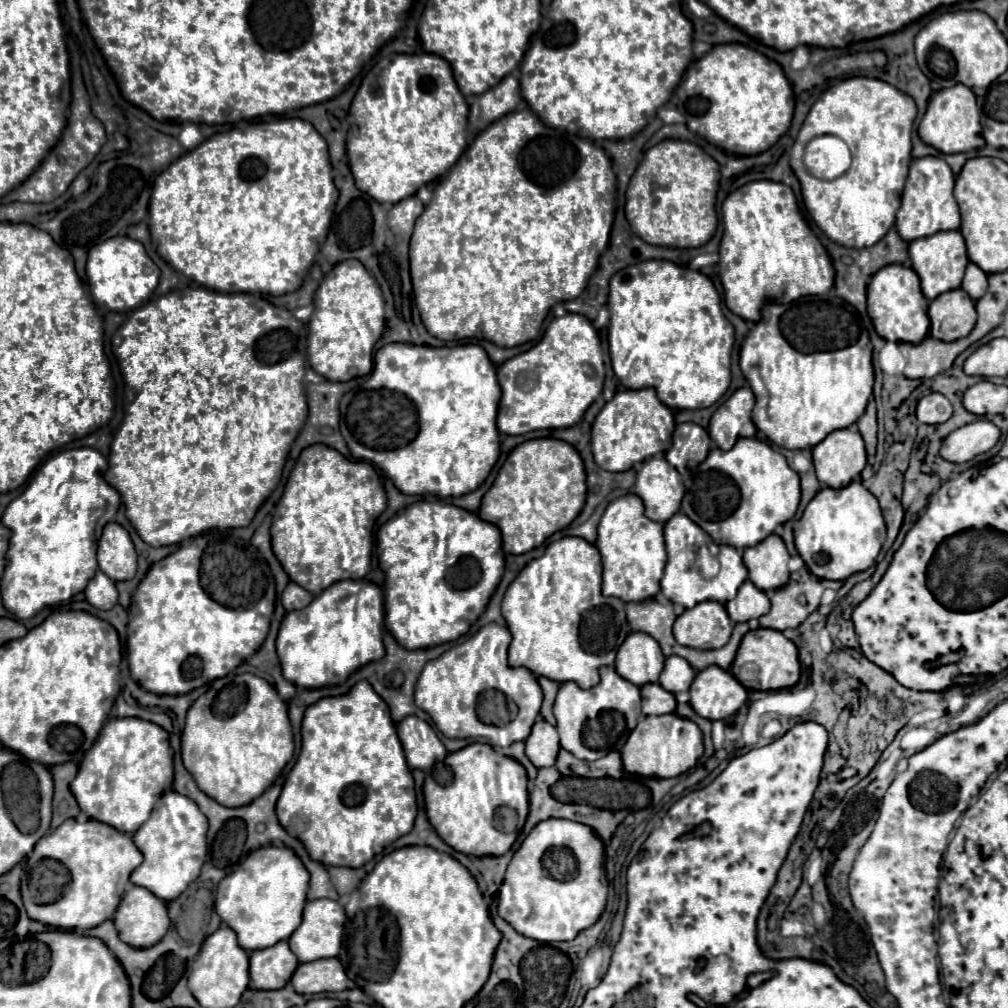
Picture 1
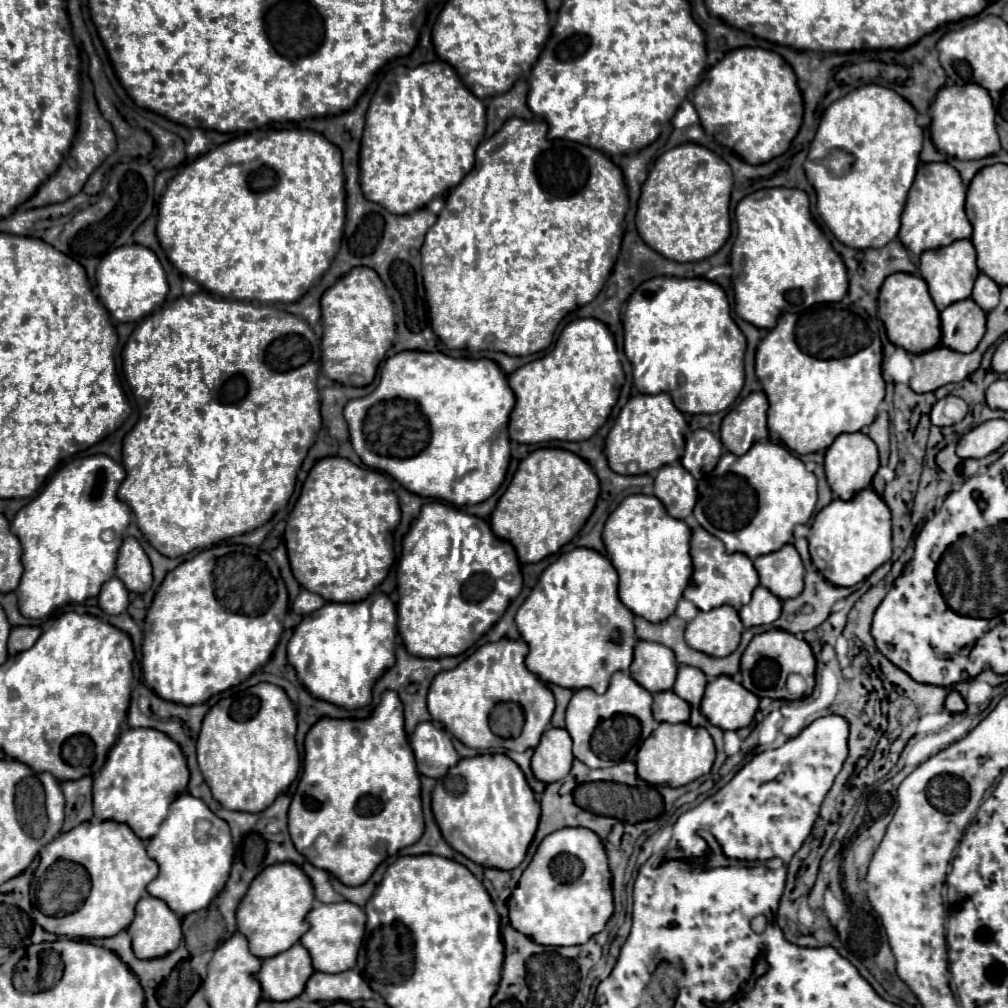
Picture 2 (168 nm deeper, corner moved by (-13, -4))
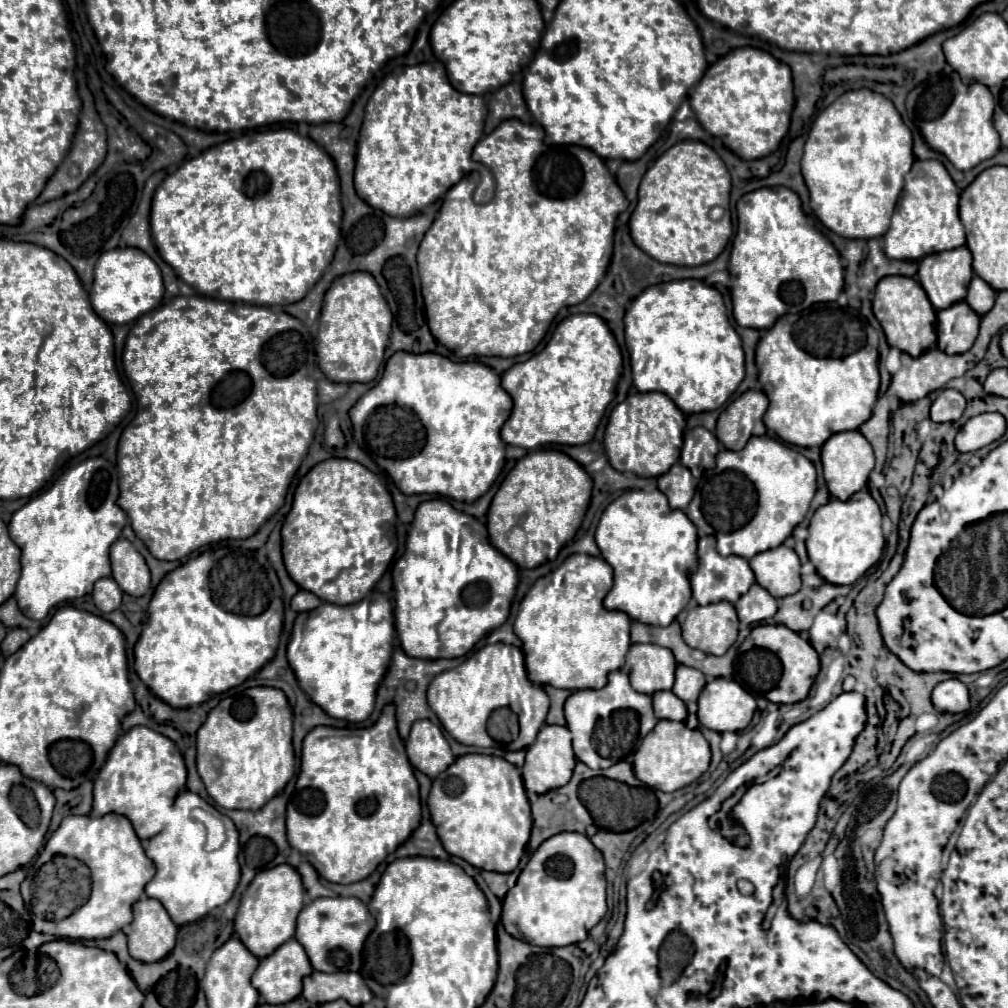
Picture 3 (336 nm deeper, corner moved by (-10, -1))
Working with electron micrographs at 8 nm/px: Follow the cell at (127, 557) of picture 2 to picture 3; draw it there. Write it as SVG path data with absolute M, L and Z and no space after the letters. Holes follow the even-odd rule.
M125 537L117 539L115 545L111 545L111 567L113 579L125 593L141 597L149 591L149 567L143 555Z

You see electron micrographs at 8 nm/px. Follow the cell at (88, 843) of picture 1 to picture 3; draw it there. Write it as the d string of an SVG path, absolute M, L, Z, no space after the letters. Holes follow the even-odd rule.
M109 813L105 817L89 817L89 815L65 817L59 829L49 837L49 841L46 841L34 867L39 868L43 863L51 861L53 855L67 855L83 861L91 869L91 879L93 879L89 901L83 907L79 907L73 915L61 921L45 921L39 917L35 917L32 921L33 930L65 939L103 939L103 937L111 937L113 933L129 925L131 905L139 899L143 887L155 875L155 865L145 855L141 841L133 831L131 821L115 813Z

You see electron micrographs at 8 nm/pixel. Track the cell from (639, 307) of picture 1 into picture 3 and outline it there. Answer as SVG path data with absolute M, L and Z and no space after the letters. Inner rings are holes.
M679 279L647 287L625 311L625 345L631 355L633 385L641 393L667 393L683 413L719 409L745 375L741 337L727 319L721 293L699 279Z

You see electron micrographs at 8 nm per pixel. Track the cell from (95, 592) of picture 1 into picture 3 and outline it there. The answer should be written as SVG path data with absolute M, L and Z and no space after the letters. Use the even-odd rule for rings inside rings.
M103 577L95 583L95 589L93 589L93 603L103 611L103 613L109 613L109 611L115 611L119 609L121 605L121 589L119 585L115 583L113 577Z

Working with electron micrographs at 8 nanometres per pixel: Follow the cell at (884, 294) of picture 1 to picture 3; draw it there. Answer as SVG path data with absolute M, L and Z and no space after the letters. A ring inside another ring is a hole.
M891 275L883 277L875 289L875 299L873 299L873 313L877 321L881 323L887 343L891 347L897 347L911 357L919 357L923 351L933 349L937 343L935 335L935 309L931 301L927 299L927 293L923 293L923 287L919 285L917 279L913 277L901 277L901 275Z

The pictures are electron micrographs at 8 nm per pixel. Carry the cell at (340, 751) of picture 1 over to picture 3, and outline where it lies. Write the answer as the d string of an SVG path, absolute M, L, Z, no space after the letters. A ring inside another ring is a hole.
M387 703L381 717L371 727L337 729L319 725L305 735L301 773L286 810L286 834L291 847L303 853L323 879L349 885L369 877L385 855L393 853L419 827L419 821L419 785L397 733L395 703Z

